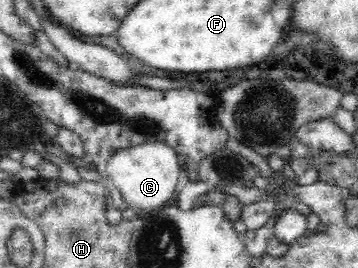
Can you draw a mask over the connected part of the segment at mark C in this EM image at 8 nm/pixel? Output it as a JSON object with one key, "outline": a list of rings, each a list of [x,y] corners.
{"outline":[[[160,141],[112,151],[107,163],[108,179],[120,192],[126,209],[140,215],[158,212],[175,200],[174,188],[178,185],[180,170],[176,152]]]}

